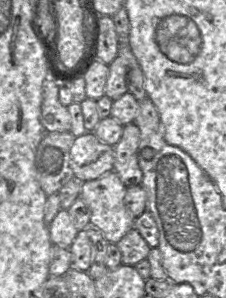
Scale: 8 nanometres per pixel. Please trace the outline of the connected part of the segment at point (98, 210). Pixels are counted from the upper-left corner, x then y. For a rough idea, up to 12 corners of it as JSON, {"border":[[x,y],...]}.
{"border":[[114,171],[80,183],[90,225],[109,243],[134,228]]}

